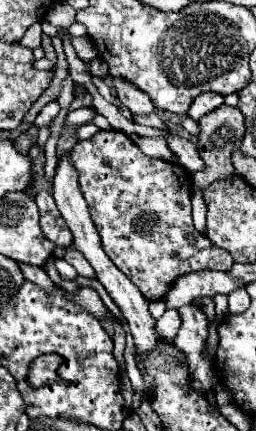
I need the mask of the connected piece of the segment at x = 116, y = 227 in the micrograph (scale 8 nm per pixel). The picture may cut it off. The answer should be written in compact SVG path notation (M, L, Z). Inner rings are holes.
M98 131L92 139L78 141L70 155L76 171L80 173L80 189L90 207L90 215L102 239L106 255L132 283L142 285L138 289L148 301L164 299L166 291L180 275L204 269L216 269L216 271L232 269L234 259L224 249L214 247L192 225L192 205L190 205L192 177L184 167L144 157L132 143L132 139L122 131Z

